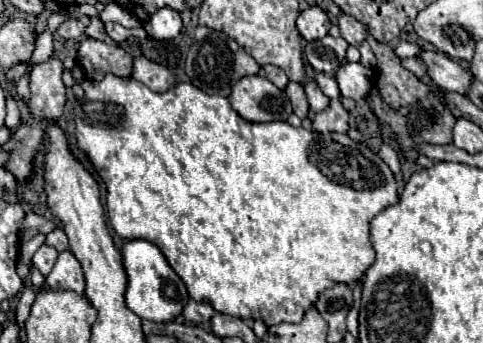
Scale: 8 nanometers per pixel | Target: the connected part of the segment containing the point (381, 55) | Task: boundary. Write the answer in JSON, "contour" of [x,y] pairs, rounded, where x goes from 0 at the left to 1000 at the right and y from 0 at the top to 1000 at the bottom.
{"contour":[[[766,96],[758,117],[781,163],[781,198],[785,198],[781,251],[789,262],[789,280],[810,315],[859,303],[888,274],[888,251],[830,192],[830,175],[822,169],[818,146],[805,128],[781,122]]]}

